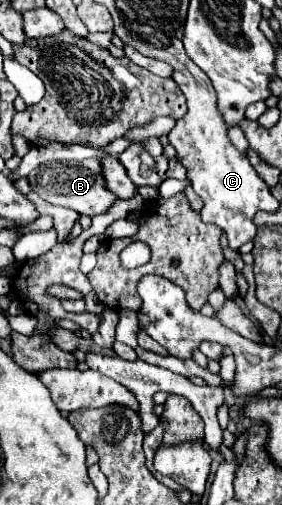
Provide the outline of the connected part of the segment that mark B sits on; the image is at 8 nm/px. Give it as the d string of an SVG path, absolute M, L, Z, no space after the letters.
M95 157L83 159L83 161L45 163L29 173L29 185L39 197L49 201L51 205L69 207L69 209L73 209L81 215L89 215L89 217L105 213L117 201L117 197L105 187L103 173L101 173L101 159L95 159Z

